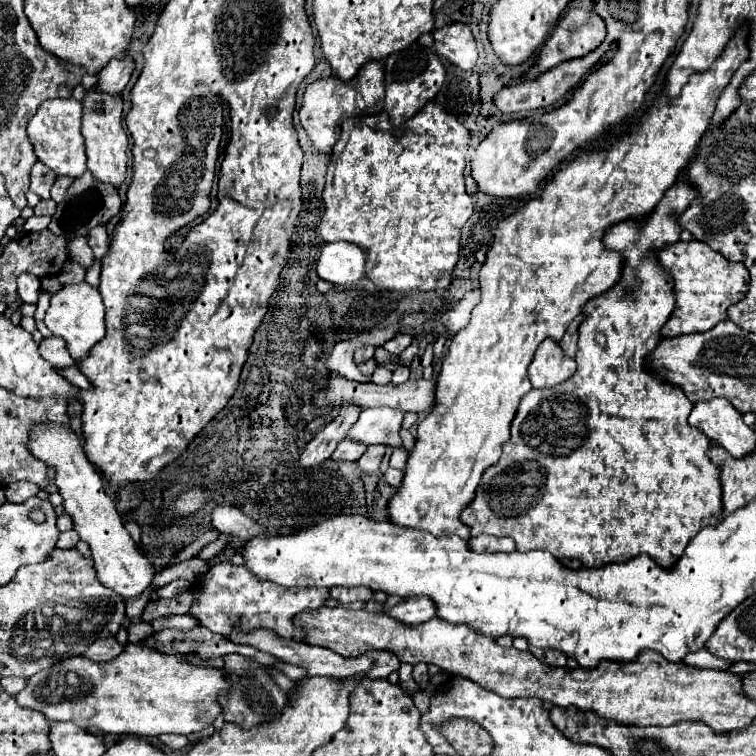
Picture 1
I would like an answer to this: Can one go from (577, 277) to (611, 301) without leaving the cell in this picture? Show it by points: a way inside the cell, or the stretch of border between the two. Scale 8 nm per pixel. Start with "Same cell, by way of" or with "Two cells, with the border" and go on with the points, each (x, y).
Two cells, with the border (582, 314), (583, 307), (591, 299), (610, 291), (621, 280), (624, 257), (619, 252), (611, 251), (605, 247), (603, 237), (607, 232)

